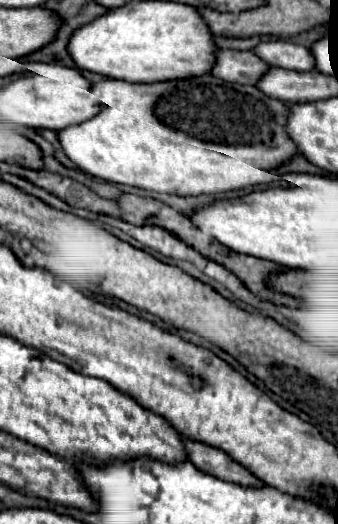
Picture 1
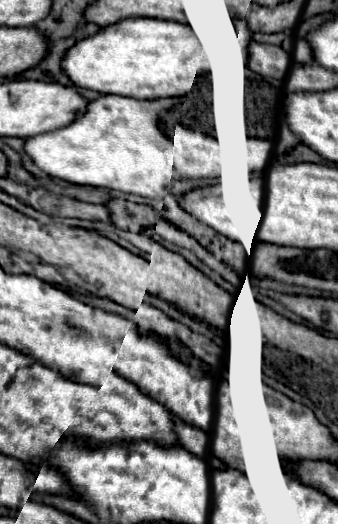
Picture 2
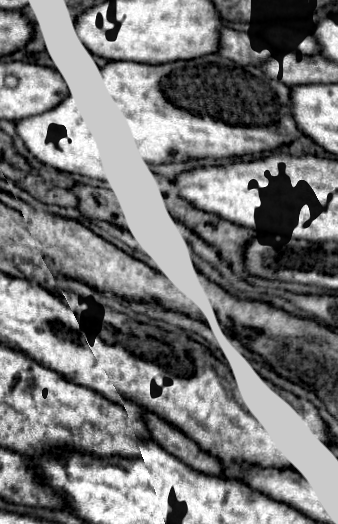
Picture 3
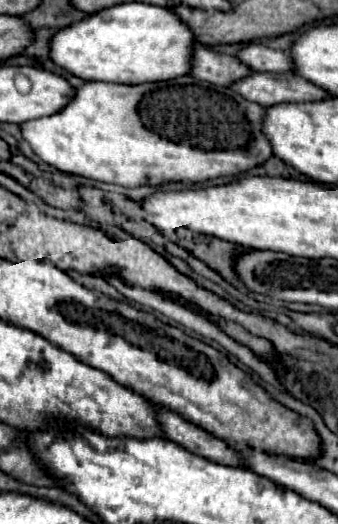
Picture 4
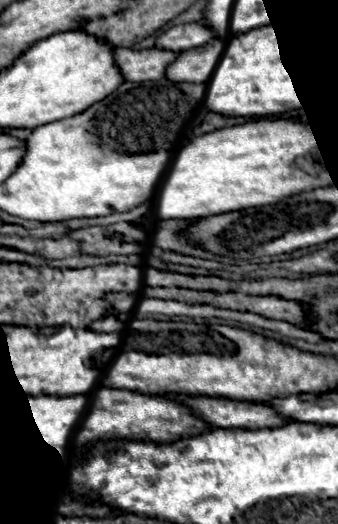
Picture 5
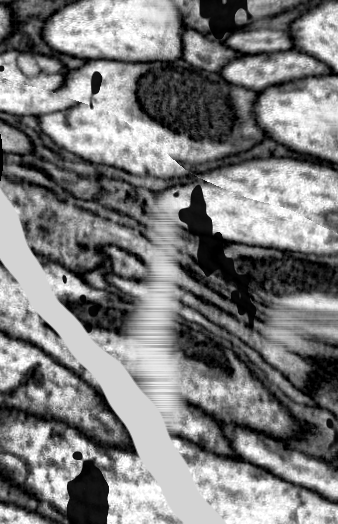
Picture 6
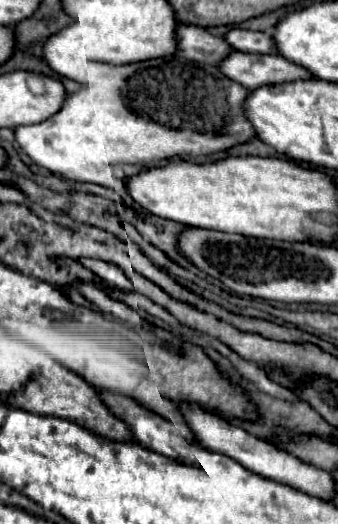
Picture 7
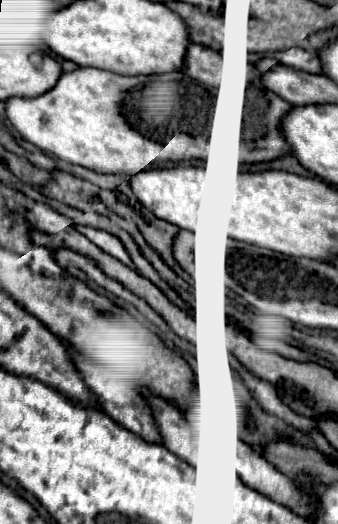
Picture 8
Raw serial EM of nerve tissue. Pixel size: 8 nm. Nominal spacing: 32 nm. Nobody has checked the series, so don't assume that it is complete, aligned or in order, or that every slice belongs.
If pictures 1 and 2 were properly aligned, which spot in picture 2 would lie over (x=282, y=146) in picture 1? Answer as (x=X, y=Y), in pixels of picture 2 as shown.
(x=291, y=137)

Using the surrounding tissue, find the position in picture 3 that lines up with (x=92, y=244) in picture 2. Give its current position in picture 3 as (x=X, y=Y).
(x=66, y=231)

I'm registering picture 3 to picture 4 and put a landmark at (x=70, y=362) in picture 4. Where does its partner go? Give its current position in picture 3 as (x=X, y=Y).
(x=58, y=380)

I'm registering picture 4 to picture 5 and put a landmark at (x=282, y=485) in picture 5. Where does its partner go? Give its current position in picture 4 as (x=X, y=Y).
(x=197, y=515)

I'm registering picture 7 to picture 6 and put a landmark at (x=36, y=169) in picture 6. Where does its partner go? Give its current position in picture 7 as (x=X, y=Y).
(x=15, y=185)

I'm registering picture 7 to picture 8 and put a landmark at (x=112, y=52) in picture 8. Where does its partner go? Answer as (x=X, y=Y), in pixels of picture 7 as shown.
(x=101, y=41)

